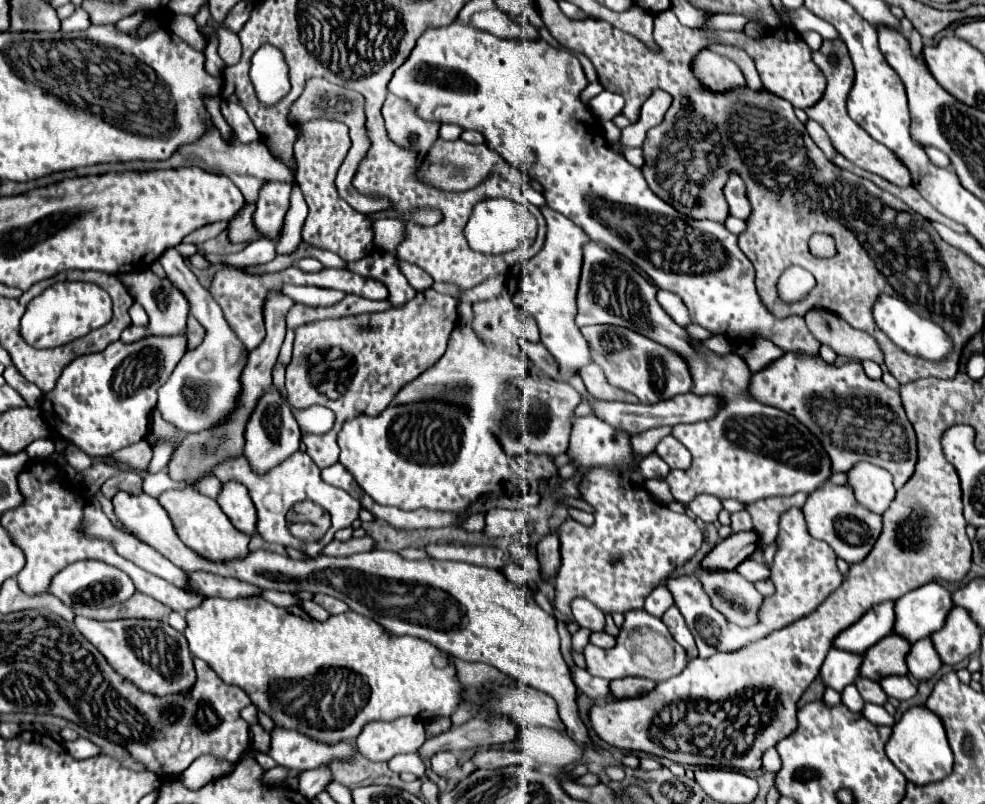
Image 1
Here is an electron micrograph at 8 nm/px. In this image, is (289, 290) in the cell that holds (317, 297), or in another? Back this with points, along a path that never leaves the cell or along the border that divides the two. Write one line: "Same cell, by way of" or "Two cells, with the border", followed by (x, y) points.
Same cell, by way of (303, 294)

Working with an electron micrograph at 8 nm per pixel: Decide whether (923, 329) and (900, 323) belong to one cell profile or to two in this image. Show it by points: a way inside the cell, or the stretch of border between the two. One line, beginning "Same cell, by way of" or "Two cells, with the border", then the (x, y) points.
Same cell, by way of (917, 326)

